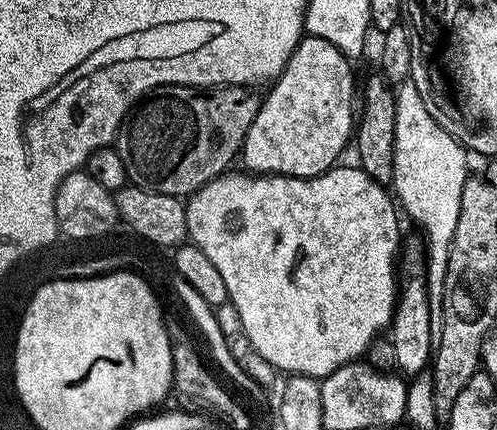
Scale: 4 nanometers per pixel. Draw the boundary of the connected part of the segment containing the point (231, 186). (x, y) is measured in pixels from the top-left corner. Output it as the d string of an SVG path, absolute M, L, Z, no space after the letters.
M336 164L324 174L316 178L290 178L284 174L253 174L242 172L228 172L214 178L196 193L186 199L187 208L187 237L209 260L216 266L217 272L221 272L221 280L225 280L227 297L237 308L241 315L243 325L242 337L252 351L260 354L276 371L284 375L304 374L310 378L320 380L332 374L337 368L345 364L362 359L371 347L371 343L380 337L390 327L392 314L395 310L397 295L397 259L401 254L401 241L399 242L399 218L400 211L397 202L389 193L384 183L375 181L358 165L343 166Z

